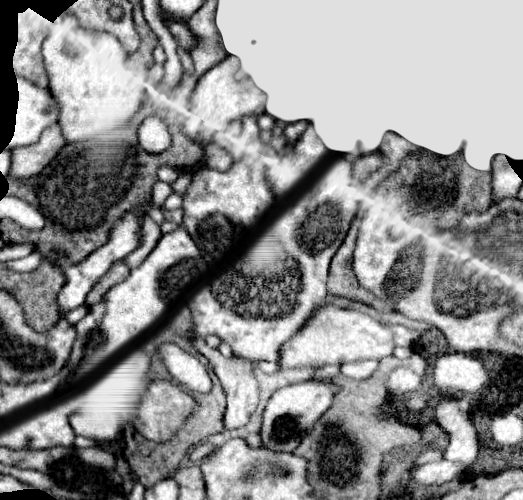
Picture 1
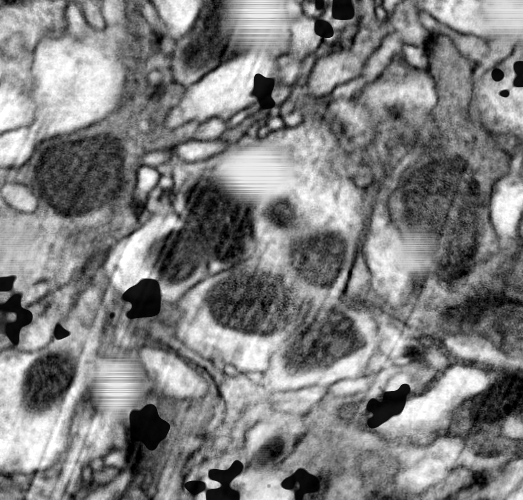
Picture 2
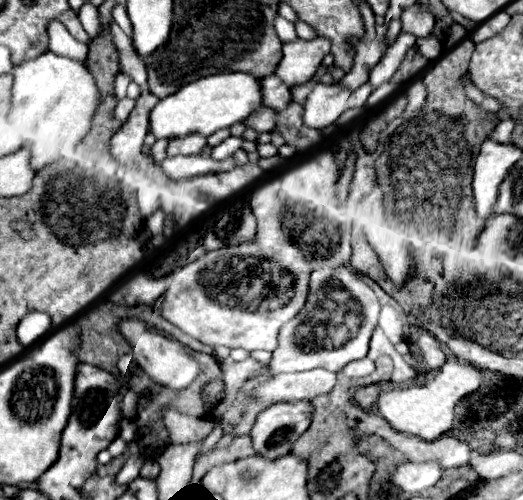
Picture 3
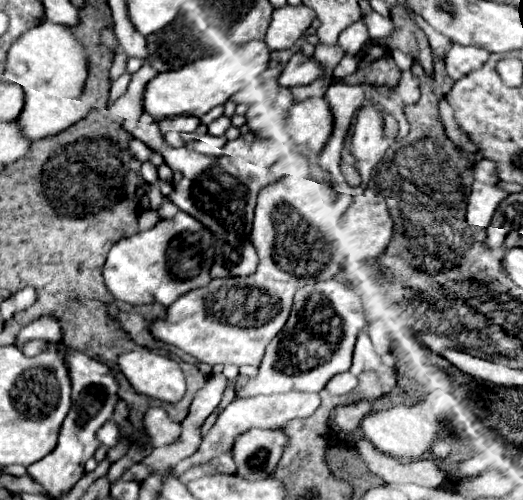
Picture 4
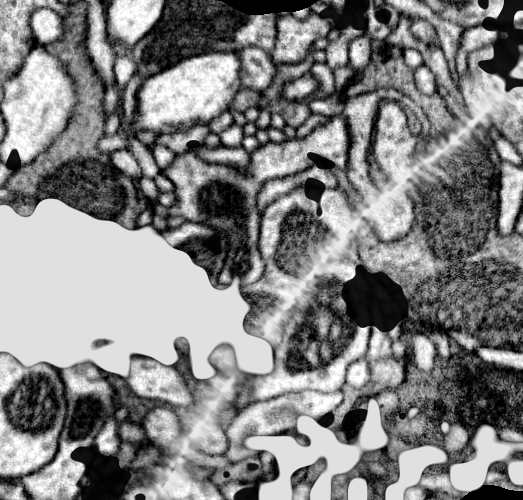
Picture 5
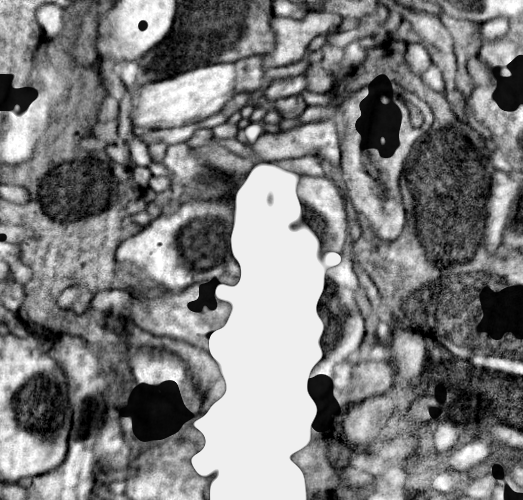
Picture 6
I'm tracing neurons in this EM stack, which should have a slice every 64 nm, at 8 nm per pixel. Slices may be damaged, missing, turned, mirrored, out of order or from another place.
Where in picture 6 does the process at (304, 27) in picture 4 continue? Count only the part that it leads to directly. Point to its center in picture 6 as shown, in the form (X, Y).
(292, 37)

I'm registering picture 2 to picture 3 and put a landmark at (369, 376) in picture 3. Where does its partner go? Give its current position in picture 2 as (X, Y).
(358, 392)

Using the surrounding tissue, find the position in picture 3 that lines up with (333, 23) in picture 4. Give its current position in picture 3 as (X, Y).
(349, 55)

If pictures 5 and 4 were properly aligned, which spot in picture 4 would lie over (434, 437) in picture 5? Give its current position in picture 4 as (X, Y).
(413, 447)

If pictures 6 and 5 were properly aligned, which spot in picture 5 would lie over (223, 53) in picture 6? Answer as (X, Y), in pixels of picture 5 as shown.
(215, 41)

